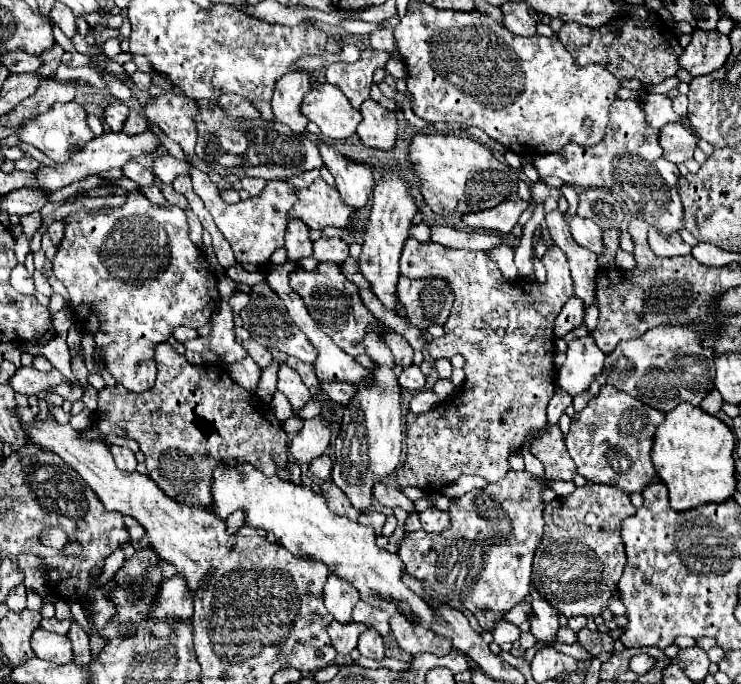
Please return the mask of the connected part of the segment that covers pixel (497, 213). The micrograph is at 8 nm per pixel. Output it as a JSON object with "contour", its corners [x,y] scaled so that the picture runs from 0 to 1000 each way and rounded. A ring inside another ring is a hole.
{"contour":[[[691,285],[691,291],[683,291],[680,297],[659,306],[626,314],[626,329],[634,335],[653,335],[653,338],[672,338],[672,341],[688,341],[691,332],[699,326],[699,317],[713,306],[713,294],[702,291],[699,285]]]}

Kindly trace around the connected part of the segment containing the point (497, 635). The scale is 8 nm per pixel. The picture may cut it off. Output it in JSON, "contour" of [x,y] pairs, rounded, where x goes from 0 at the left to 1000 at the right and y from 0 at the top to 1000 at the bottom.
{"contour":[[[675,905],[672,911],[675,911],[675,914],[669,914],[669,923],[664,923],[664,928],[667,928],[667,937],[669,937],[675,946],[683,943],[683,940],[694,940],[694,937],[699,937],[699,931],[702,931],[702,920],[699,920],[696,914],[683,911],[680,905]]]}

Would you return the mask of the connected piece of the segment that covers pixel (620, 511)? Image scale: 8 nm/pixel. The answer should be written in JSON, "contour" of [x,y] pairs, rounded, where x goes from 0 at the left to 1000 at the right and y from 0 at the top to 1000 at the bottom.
{"contour":[[[791,706],[767,727],[750,727],[734,744],[734,785],[721,811],[718,852],[761,902],[810,902],[826,870],[837,870],[834,849],[845,826],[837,768],[858,741],[837,712]]]}

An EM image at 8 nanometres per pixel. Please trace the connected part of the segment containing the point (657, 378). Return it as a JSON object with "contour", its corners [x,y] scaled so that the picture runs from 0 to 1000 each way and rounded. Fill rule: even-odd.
{"contour":[[[926,478],[874,481],[861,496],[834,501],[834,507],[818,522],[812,548],[821,563],[888,601],[904,601],[920,586],[945,592],[947,583],[964,569],[964,513],[950,510],[945,499],[945,478],[942,484],[928,484]]]}

